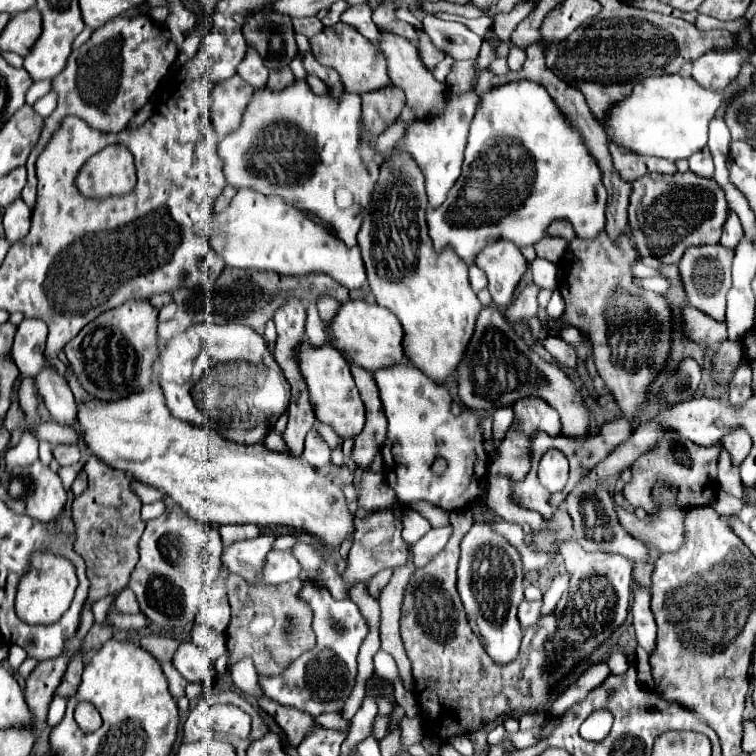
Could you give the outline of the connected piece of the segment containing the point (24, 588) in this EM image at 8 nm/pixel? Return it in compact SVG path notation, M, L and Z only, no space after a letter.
M36 551L30 557L28 571L18 581L15 597L15 610L18 617L26 623L54 623L70 607L76 591L76 569L74 563L54 551Z

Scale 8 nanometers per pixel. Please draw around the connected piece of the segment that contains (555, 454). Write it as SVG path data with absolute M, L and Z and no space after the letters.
M547 451L539 462L539 481L550 492L557 492L565 487L568 473L568 460L560 451Z

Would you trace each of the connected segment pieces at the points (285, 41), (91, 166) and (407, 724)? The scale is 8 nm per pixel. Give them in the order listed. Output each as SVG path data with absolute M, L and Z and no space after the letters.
M274 3L252 11L244 21L242 33L244 39L264 57L264 65L268 69L280 69L288 65L298 53L292 19L284 13L274 11Z
M112 145L96 153L78 175L78 189L88 197L126 195L136 181L134 159L124 145Z
M404 717L398 721L398 727L400 727L400 745L402 747L412 747L414 743L420 743L426 731L420 717L414 717L414 719Z

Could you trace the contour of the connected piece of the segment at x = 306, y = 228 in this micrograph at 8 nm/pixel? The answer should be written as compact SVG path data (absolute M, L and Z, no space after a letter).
M240 189L224 211L206 219L202 229L226 267L268 269L294 277L326 273L348 289L360 289L366 281L360 245L348 247L326 225L286 205L280 197L266 197L252 189Z

